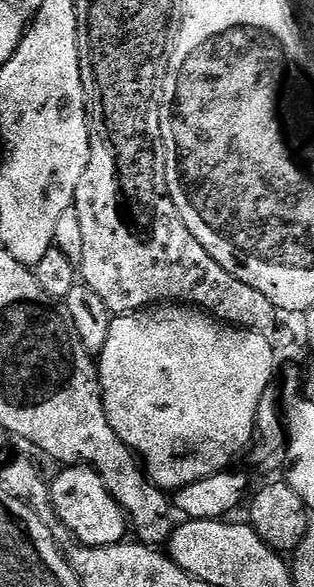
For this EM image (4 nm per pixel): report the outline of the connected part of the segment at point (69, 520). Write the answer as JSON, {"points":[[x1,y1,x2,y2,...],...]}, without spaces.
{"points":[[69,464,57,479,52,479,53,511,59,516,61,523,73,533,74,539,82,546,113,546,116,542,124,542,127,538,127,519,121,506,111,496,111,492,103,484,97,471,84,464]]}

